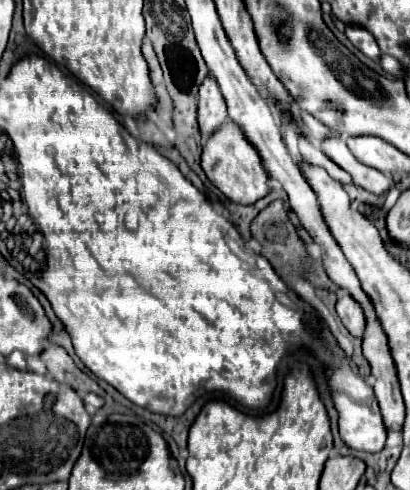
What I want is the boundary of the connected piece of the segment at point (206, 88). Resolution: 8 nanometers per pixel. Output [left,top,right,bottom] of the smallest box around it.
[197,76,227,138]

